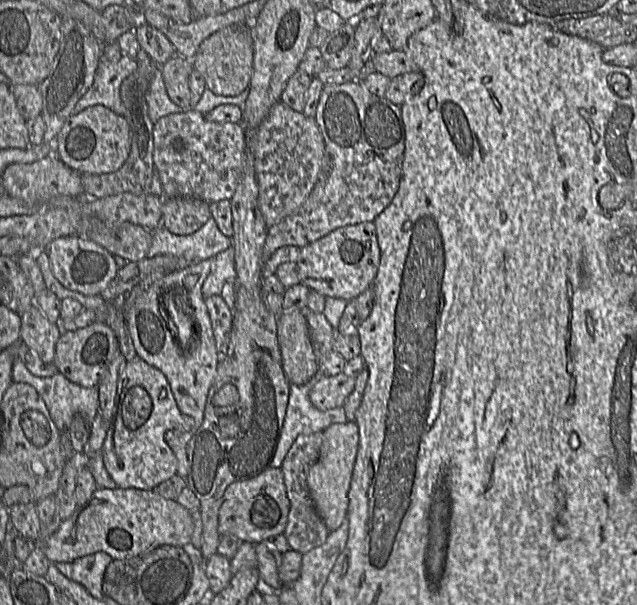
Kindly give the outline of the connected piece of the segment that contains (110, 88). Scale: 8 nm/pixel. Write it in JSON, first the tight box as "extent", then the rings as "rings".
{"extent":[73,55,138,117],"rings":[[[123,55],[118,62],[112,62],[101,56],[92,87],[77,102],[73,115],[94,105],[104,105],[116,114],[125,117],[125,106],[120,95],[122,82],[133,74],[138,68],[138,62],[131,57]]]}

